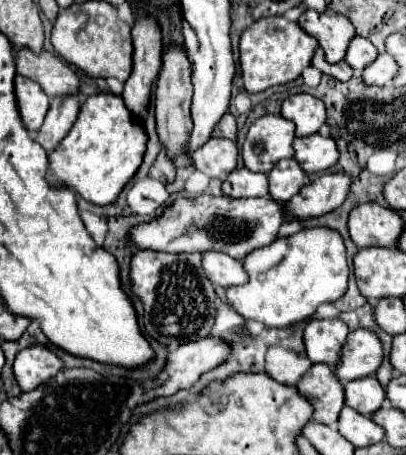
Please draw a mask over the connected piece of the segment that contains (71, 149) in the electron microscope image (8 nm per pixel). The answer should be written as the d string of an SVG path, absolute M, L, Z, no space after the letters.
M98 93L86 99L86 103L80 107L78 119L74 121L72 129L68 131L68 135L60 141L60 145L56 147L56 151L52 151L48 155L48 171L46 171L46 181L50 187L58 189L72 189L76 193L80 193L86 201L94 203L94 205L110 205L118 199L118 195L122 193L122 189L126 187L126 183L134 177L134 173L138 171L140 163L142 163L142 155L146 151L146 131L142 125L132 123L132 115L130 111L124 107L120 95L112 95L112 93Z

